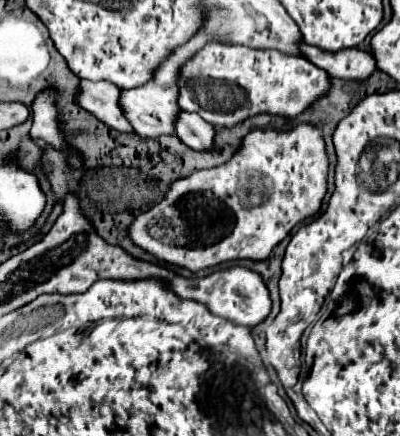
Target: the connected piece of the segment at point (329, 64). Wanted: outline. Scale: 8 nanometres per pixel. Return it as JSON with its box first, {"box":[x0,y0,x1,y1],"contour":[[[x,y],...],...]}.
{"box":[299,41,377,79],"contour":[[[301,41],[299,53],[301,53],[301,57],[309,59],[319,69],[325,69],[329,73],[329,77],[367,79],[377,69],[371,53],[365,53],[357,47],[341,49],[341,53],[325,53],[325,49],[317,49],[317,47],[305,45]]]}

